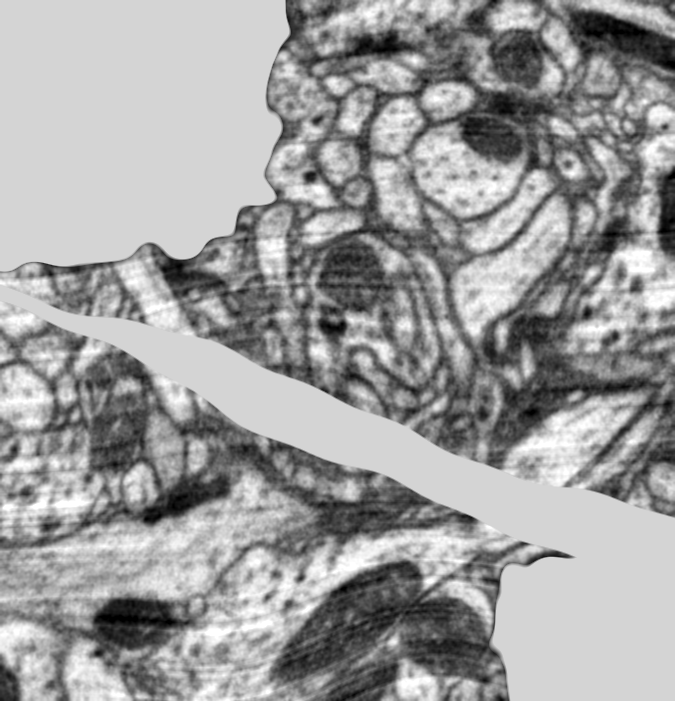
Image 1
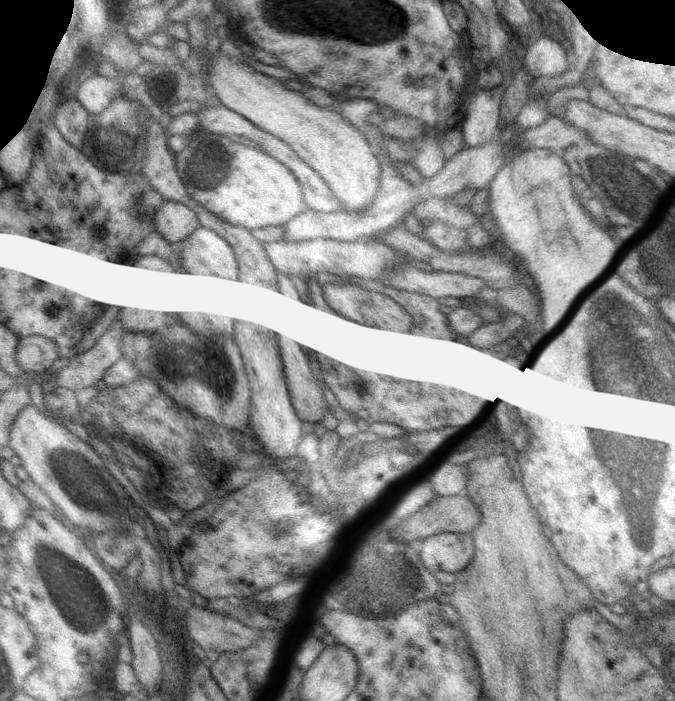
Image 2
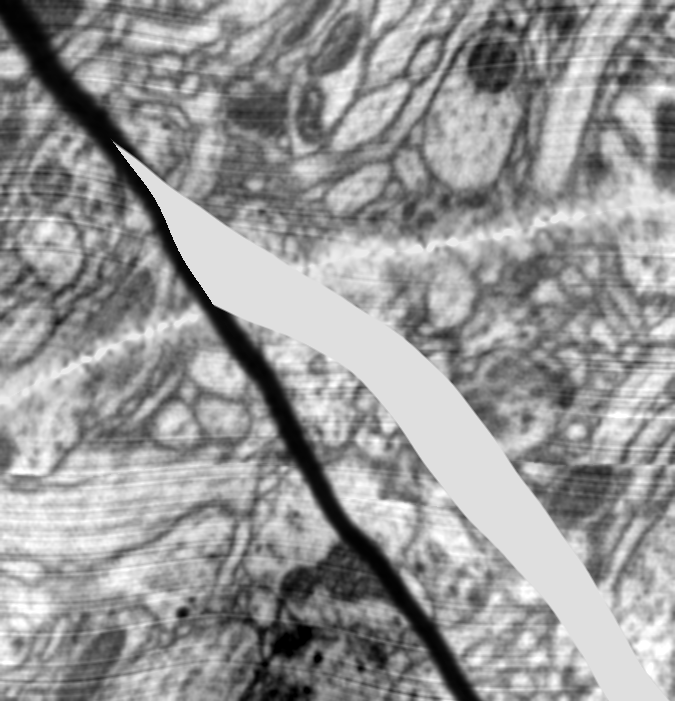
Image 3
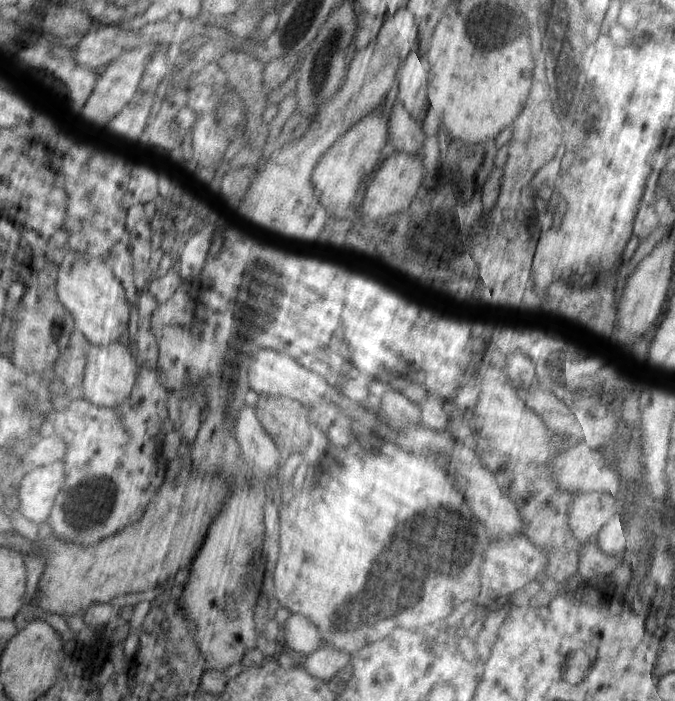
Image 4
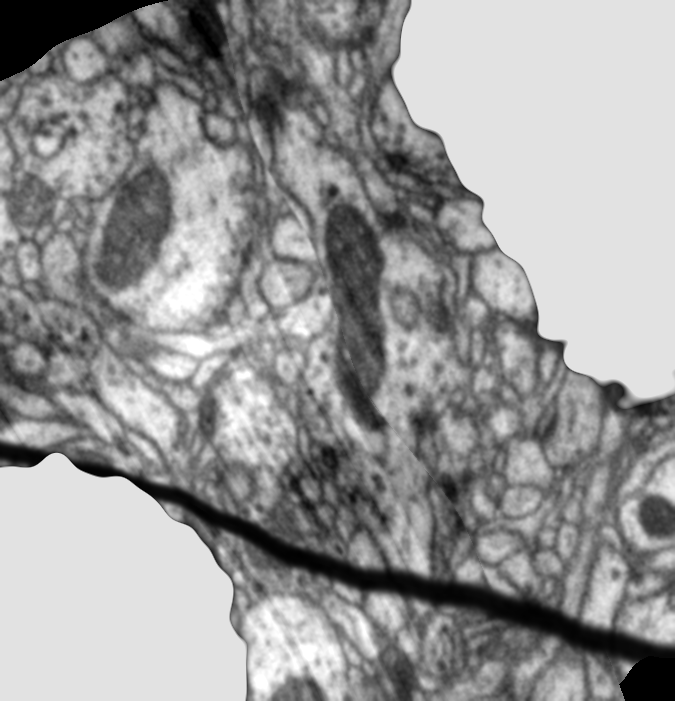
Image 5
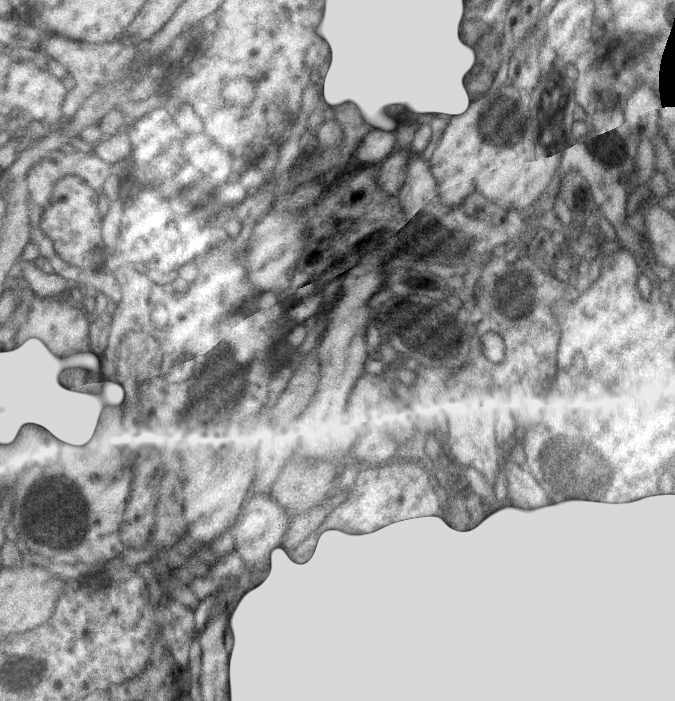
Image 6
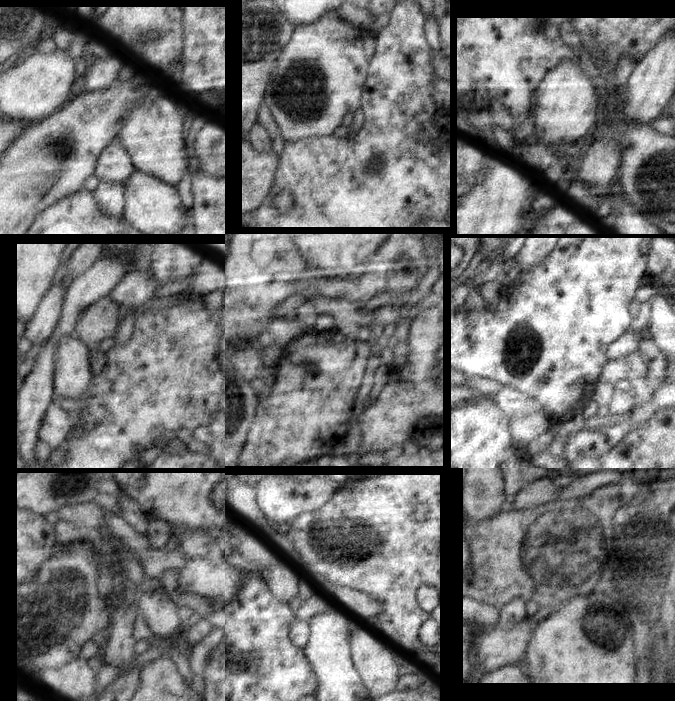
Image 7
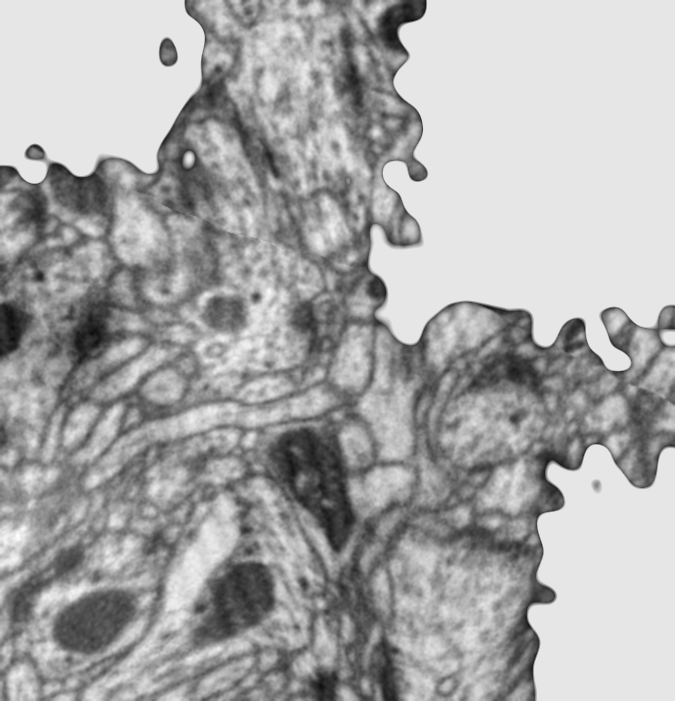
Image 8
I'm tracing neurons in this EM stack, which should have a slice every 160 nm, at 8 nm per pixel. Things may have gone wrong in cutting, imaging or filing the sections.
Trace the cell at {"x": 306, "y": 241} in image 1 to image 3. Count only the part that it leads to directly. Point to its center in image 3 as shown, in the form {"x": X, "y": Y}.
{"x": 364, "y": 184}

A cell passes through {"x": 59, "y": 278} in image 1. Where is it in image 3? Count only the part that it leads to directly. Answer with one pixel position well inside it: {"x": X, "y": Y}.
{"x": 78, "y": 172}

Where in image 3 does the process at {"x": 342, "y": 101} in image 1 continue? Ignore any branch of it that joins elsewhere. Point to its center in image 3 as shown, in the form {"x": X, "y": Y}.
{"x": 395, "y": 0}

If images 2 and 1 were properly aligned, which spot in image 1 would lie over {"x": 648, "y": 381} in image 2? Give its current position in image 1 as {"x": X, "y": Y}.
{"x": 328, "y": 645}

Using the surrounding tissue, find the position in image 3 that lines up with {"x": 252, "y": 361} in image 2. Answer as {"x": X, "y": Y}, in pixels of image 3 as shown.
{"x": 346, "y": 154}

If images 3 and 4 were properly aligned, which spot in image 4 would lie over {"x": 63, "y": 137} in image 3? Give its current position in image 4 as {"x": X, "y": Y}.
{"x": 84, "y": 172}

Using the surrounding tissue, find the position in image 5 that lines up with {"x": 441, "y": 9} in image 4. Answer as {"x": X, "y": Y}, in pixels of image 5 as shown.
{"x": 354, "y": 693}

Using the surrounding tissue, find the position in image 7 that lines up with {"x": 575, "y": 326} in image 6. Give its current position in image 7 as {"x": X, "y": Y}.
{"x": 378, "y": 385}

